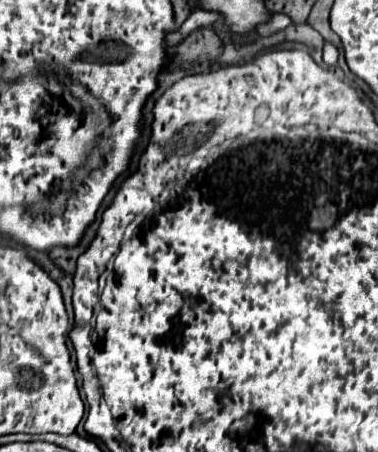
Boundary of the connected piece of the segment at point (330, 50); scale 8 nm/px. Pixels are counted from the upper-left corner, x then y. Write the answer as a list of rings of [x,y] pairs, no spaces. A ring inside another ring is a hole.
[[[326,42],[323,47],[323,61],[327,66],[335,66],[338,61],[339,52],[336,46]]]

